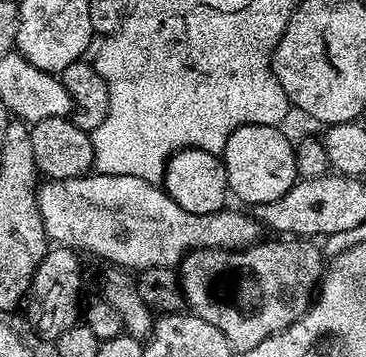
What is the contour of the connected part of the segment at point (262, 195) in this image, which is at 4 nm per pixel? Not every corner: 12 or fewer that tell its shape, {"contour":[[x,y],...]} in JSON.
{"contour":[[244,125],[226,142],[229,194],[271,203],[298,182],[281,126]]}

